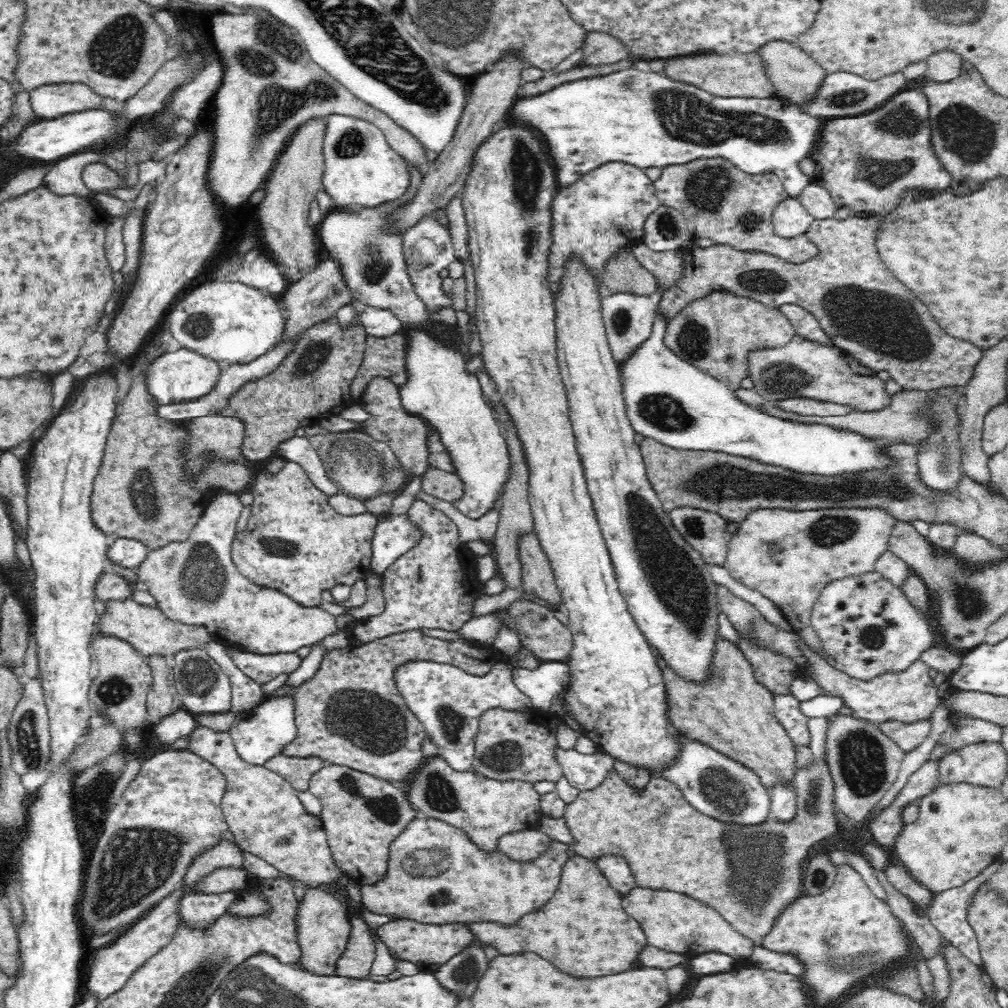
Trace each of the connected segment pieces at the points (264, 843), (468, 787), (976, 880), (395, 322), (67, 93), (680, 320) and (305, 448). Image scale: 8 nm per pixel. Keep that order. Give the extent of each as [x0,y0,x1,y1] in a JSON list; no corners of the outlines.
[[188,726,343,891],[403,754,543,854],[917,858,1003,968],[358,305,407,338],[29,83,104,120],[663,290,796,391],[275,423,340,496]]

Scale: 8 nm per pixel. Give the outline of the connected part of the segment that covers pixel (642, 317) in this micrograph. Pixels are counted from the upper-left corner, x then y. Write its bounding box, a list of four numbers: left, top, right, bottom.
[602,292,660,366]

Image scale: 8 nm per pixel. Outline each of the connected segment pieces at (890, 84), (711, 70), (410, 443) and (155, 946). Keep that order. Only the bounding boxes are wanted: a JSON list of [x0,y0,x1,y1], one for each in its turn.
[[796,72,906,118],[666,54,776,99],[356,376,430,482],[88,884,184,1002]]

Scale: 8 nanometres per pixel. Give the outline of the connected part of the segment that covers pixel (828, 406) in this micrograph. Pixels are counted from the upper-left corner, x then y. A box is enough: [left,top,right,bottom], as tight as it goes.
[777,397,854,416]

